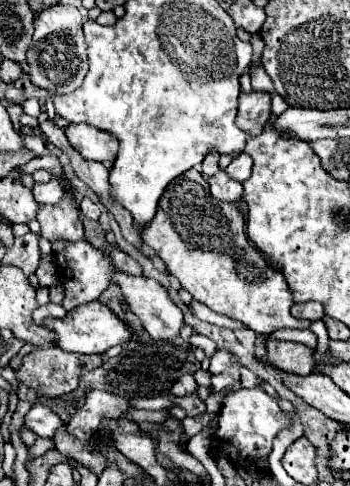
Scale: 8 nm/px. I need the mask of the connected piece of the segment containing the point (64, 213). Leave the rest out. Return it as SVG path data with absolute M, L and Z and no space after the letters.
M64 186L64 198L56 206L42 206L38 212L38 222L42 226L40 234L56 244L60 240L64 242L78 242L84 238L84 228L78 218L78 202L76 194L68 192L68 186Z

